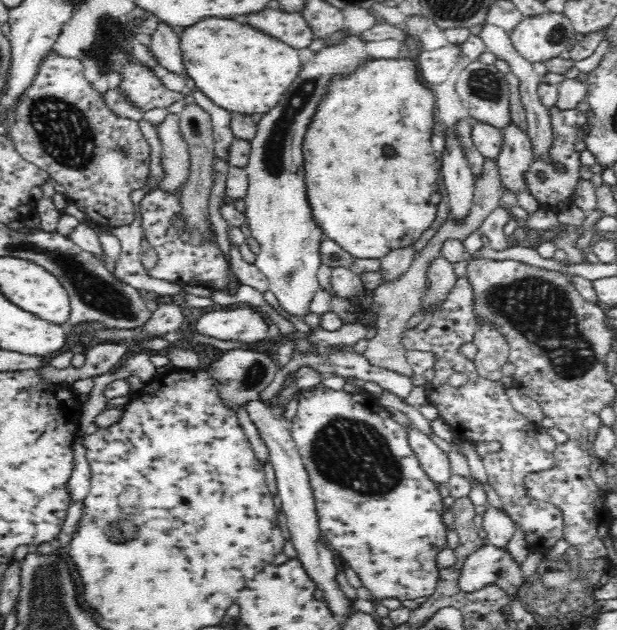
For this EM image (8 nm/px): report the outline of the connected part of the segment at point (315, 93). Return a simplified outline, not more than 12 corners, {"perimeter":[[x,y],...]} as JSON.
{"perimeter":[[361,34],[316,51],[250,140],[255,265],[301,327],[320,288],[302,147],[332,81],[374,61]]}

